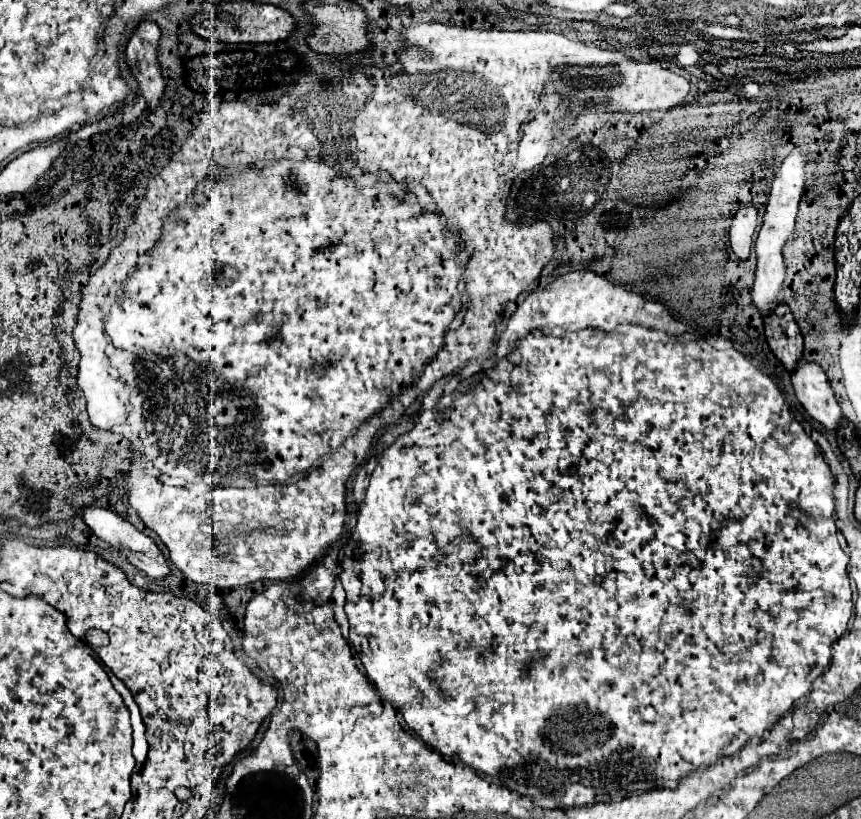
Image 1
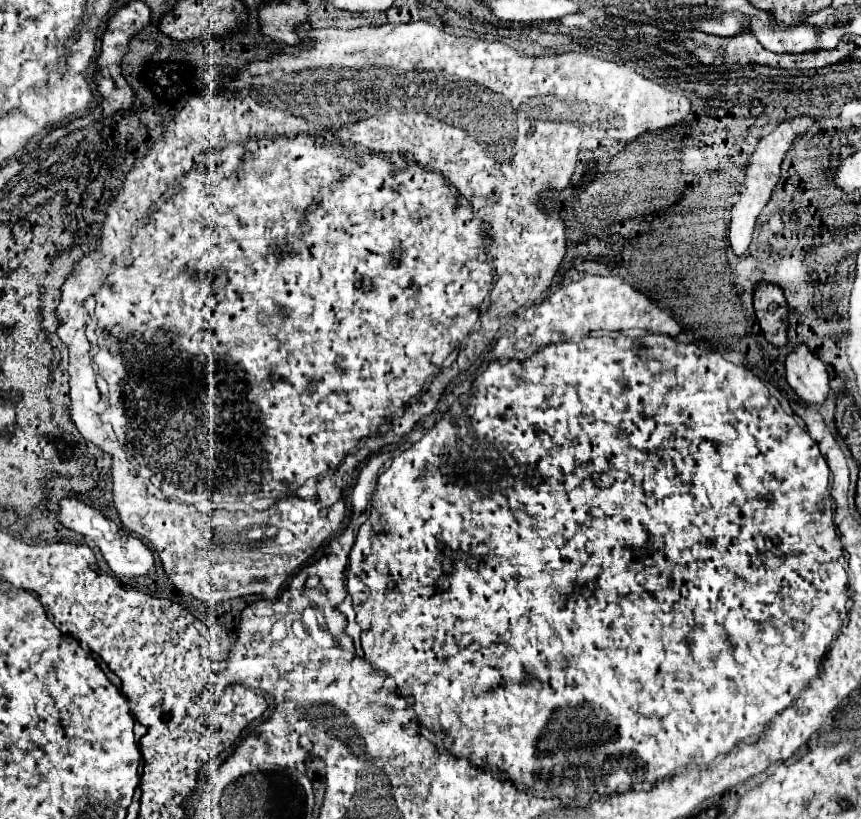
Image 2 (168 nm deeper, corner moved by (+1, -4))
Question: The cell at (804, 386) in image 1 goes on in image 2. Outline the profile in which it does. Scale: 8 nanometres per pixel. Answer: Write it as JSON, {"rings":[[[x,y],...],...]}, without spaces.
{"rings":[[[798,346],[786,356],[786,380],[808,406],[822,406],[828,400],[830,384],[826,364],[806,346]]]}

